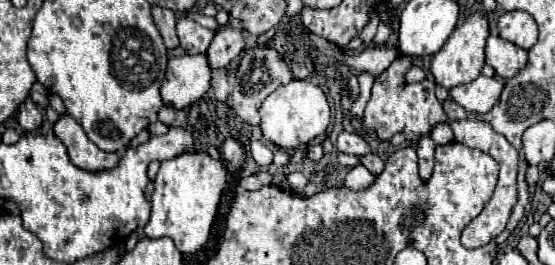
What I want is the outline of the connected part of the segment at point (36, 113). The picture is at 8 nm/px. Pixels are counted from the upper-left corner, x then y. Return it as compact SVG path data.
M27 98L25 102L21 102L21 106L17 110L17 122L21 124L23 130L27 130L27 132L37 130L41 126L41 120L43 120L41 108L31 98Z

